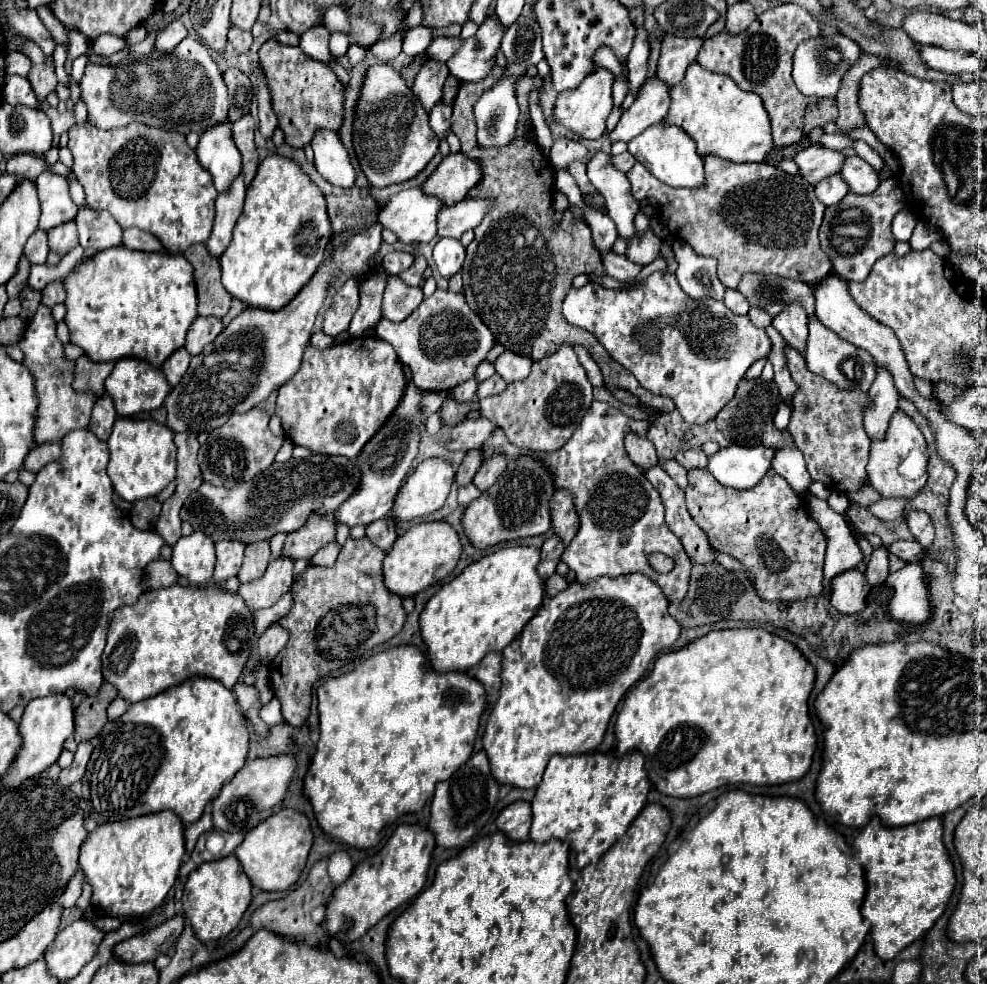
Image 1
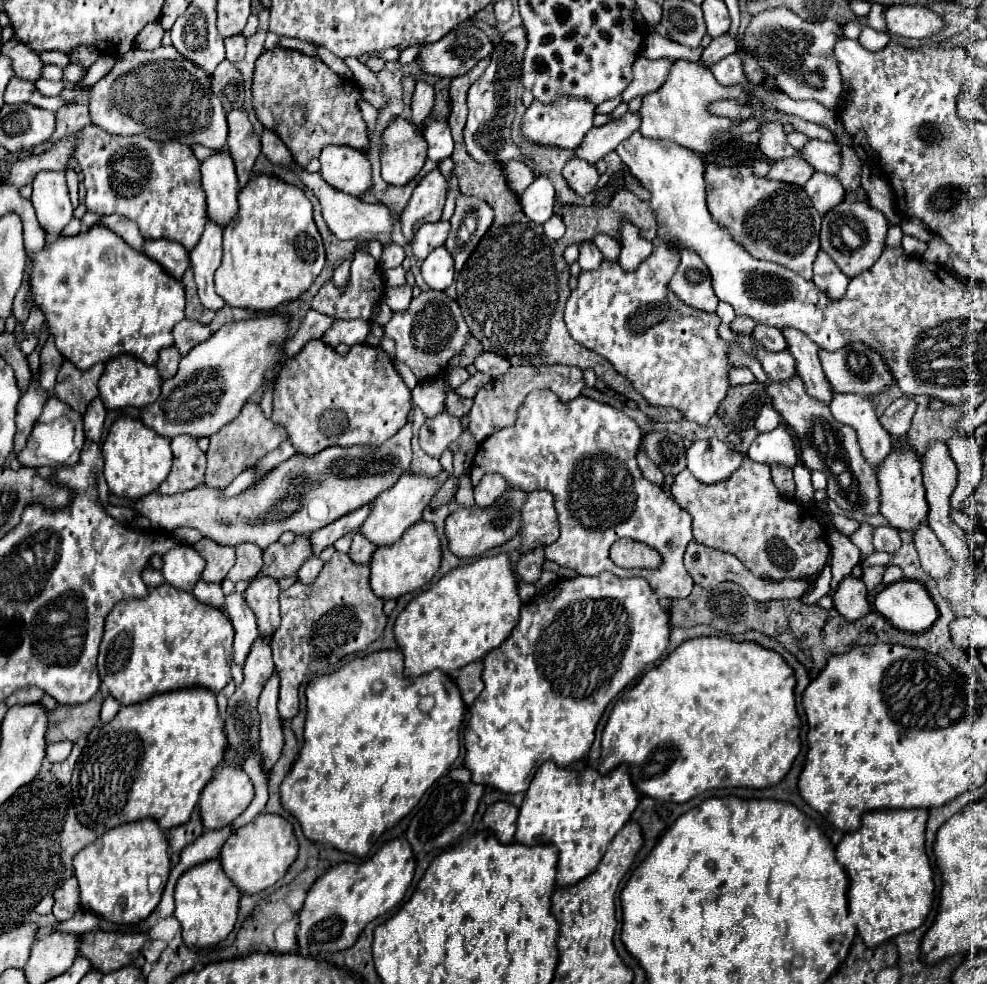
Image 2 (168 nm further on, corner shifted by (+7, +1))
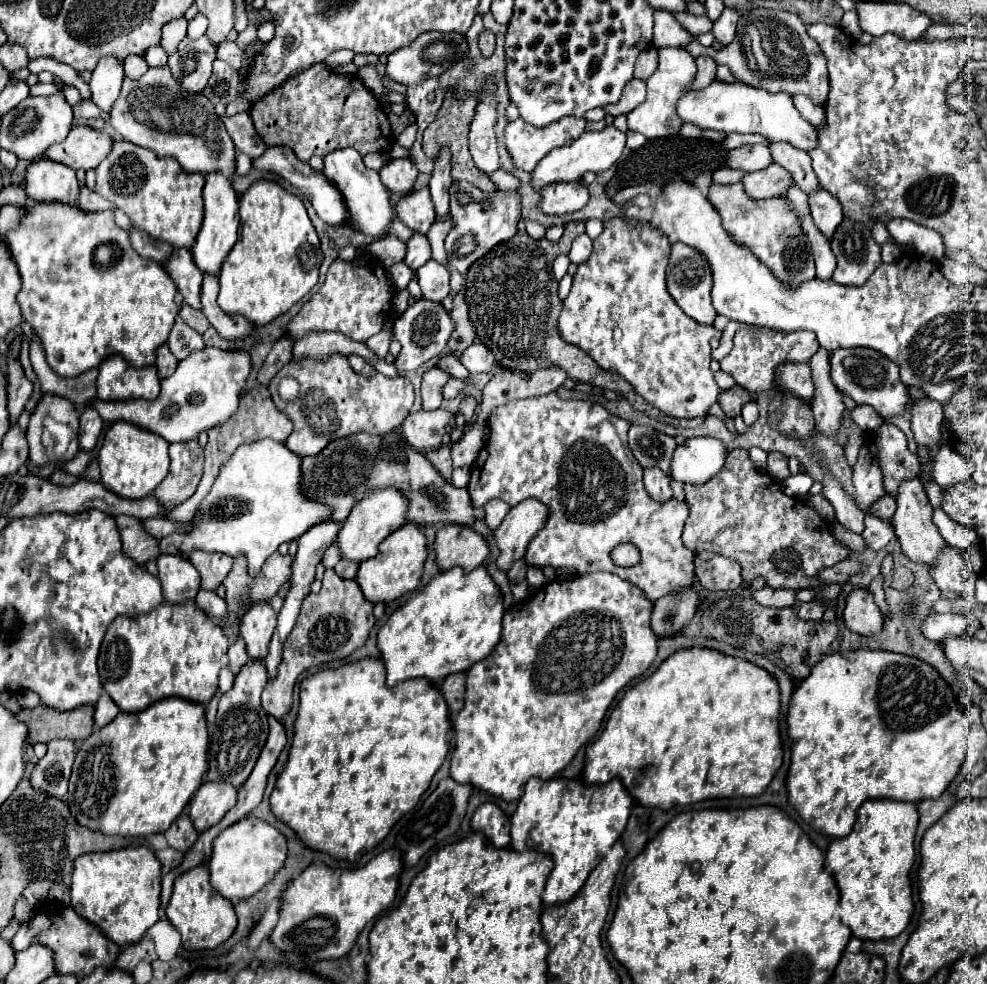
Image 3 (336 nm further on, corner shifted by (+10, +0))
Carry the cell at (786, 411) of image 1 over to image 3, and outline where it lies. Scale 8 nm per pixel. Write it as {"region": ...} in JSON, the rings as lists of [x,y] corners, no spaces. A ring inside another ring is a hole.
{"region":[[[749,401],[749,405],[745,405],[745,409],[741,411],[741,415],[743,415],[743,419],[745,419],[745,425],[753,425],[753,423],[757,421],[757,417],[759,417],[759,407],[757,407],[757,403],[755,403],[755,401]]]}

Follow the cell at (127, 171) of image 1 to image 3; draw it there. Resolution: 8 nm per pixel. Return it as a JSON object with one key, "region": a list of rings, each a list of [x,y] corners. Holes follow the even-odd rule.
{"region":[[[115,141],[113,151],[95,171],[95,191],[123,209],[137,229],[143,229],[153,239],[167,241],[177,249],[193,247],[203,221],[203,175],[185,173],[173,157],[159,159],[153,151],[129,141]]]}

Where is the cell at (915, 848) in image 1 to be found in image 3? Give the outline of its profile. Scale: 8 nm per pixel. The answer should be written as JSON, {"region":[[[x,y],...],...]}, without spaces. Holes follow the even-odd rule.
{"region":[[[869,799],[857,811],[857,821],[851,835],[833,839],[825,867],[833,873],[839,887],[841,921],[849,925],[859,939],[893,939],[909,923],[913,915],[909,871],[915,861],[915,831],[917,805],[893,799]]]}

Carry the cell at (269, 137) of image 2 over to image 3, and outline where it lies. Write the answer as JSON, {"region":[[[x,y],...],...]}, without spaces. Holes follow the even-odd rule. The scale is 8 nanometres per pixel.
{"region":[[[267,147],[267,151],[253,159],[253,167],[259,171],[271,171],[281,175],[285,181],[289,181],[293,187],[297,187],[299,191],[303,191],[309,199],[309,203],[313,205],[315,213],[319,215],[319,219],[323,219],[325,223],[331,223],[335,227],[341,227],[345,223],[347,217],[347,209],[343,203],[341,193],[337,193],[337,187],[323,175],[323,173],[313,173],[313,169],[309,167],[309,163],[303,163],[295,157],[295,153],[289,147]]]}

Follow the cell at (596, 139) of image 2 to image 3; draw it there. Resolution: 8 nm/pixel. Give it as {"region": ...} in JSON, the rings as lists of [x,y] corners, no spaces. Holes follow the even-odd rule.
{"region":[[[605,127],[603,131],[599,133],[591,133],[591,131],[585,131],[579,139],[575,139],[573,143],[569,145],[563,145],[561,149],[553,149],[553,153],[545,155],[539,163],[537,163],[537,169],[533,169],[531,173],[531,185],[533,189],[541,191],[545,189],[547,185],[553,185],[553,183],[561,183],[561,181],[575,181],[575,179],[581,179],[583,173],[587,171],[593,171],[593,173],[601,173],[601,171],[607,171],[619,157],[621,157],[621,151],[625,149],[625,133],[621,133],[617,127]]]}

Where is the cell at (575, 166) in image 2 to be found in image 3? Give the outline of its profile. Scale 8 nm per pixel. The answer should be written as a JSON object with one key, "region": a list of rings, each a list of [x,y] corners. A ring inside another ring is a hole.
{"region":[[[581,181],[557,183],[541,191],[539,209],[545,215],[565,215],[583,209],[587,199],[589,199],[589,191],[585,185],[581,185]]]}

